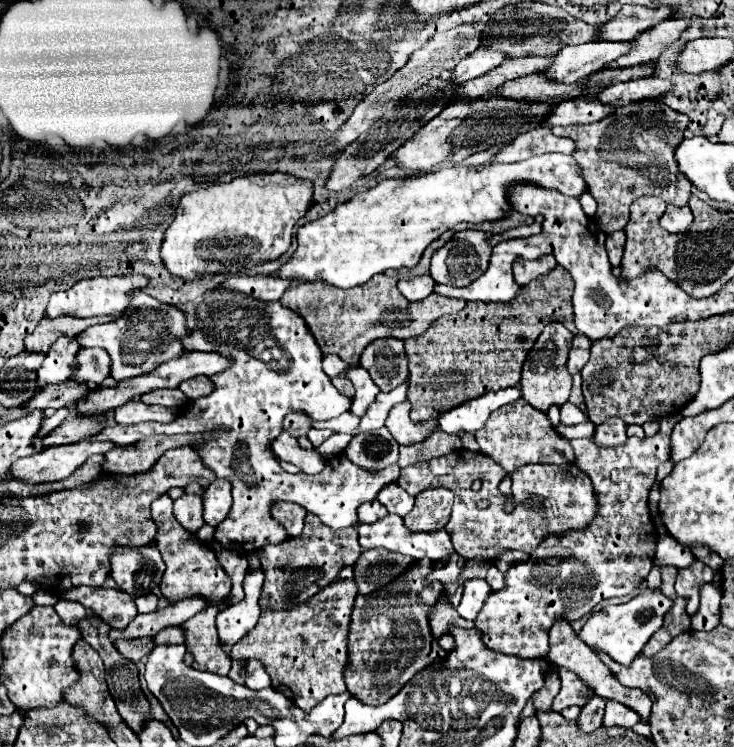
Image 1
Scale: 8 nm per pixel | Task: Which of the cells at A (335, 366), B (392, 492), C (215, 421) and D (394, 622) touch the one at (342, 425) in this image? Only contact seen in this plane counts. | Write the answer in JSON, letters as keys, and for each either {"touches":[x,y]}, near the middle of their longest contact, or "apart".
{"A":"apart","B":"apart","C":{"touches":[338,415]},"D":"apart"}

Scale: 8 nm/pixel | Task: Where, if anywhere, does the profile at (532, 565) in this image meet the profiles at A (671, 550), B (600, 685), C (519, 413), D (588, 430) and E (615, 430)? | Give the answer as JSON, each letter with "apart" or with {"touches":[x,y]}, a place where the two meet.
{"A":{"touches":[653,549]},"B":{"touches":[548,633]},"C":{"touches":[573,451]},"D":{"touches":[581,438]},"E":{"touches":[608,447]}}

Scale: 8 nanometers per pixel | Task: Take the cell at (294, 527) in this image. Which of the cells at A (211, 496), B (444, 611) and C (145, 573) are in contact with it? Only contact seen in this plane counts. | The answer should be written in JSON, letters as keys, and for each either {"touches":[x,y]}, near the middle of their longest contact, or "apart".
{"A":"apart","B":"apart","C":"apart"}

